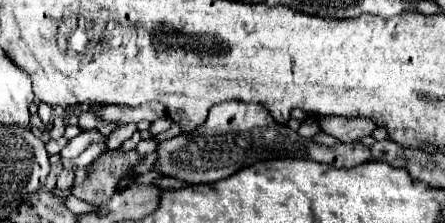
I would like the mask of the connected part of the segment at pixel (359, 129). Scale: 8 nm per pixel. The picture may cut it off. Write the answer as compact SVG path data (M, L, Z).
M325 116L319 118L319 126L325 134L335 136L341 142L357 142L375 130L375 122L369 118L347 118L347 116Z

